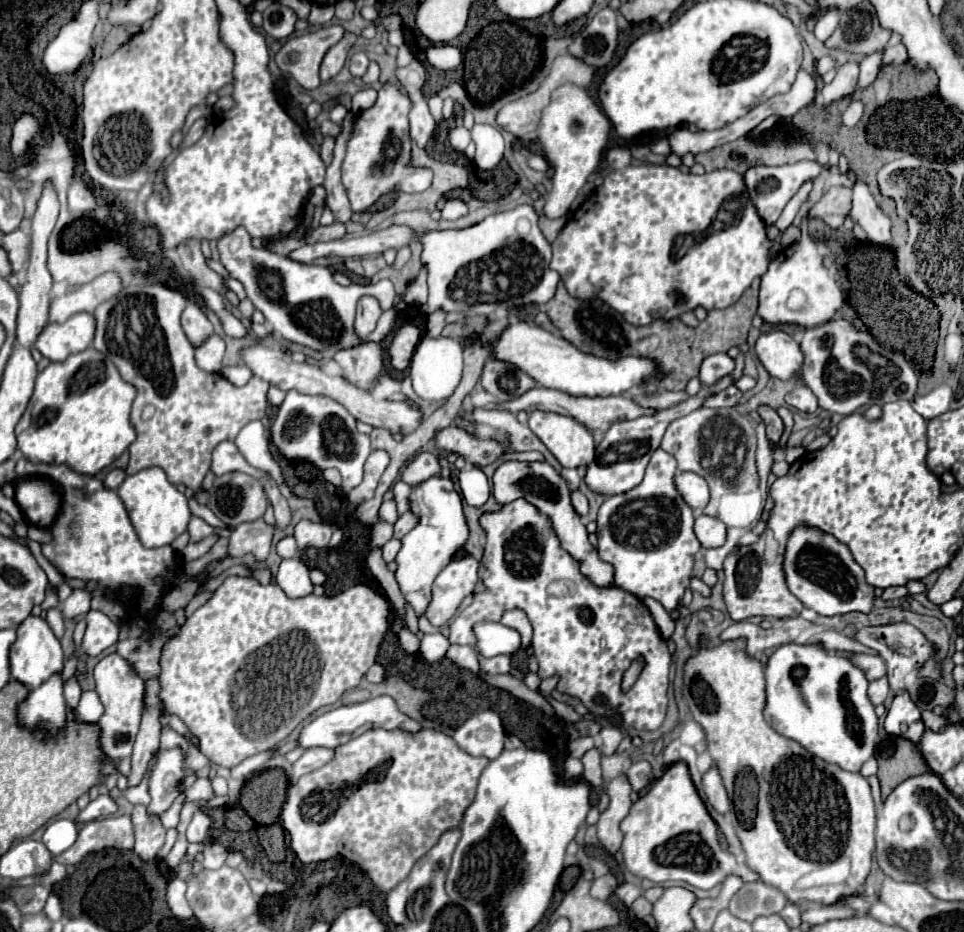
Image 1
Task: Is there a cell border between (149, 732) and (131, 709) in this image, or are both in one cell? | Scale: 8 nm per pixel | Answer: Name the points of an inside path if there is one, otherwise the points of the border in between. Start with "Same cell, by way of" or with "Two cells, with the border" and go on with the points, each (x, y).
Two cells, with the border (127, 777), (129, 777), (131, 771), (132, 751), (142, 720), (145, 684)

